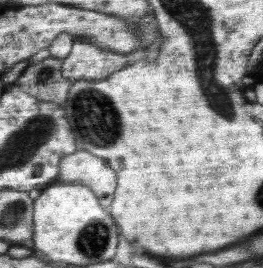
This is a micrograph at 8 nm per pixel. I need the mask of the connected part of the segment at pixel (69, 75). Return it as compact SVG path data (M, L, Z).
M75 38L69 55L62 59L61 73L70 81L105 79L125 67L131 58Z

